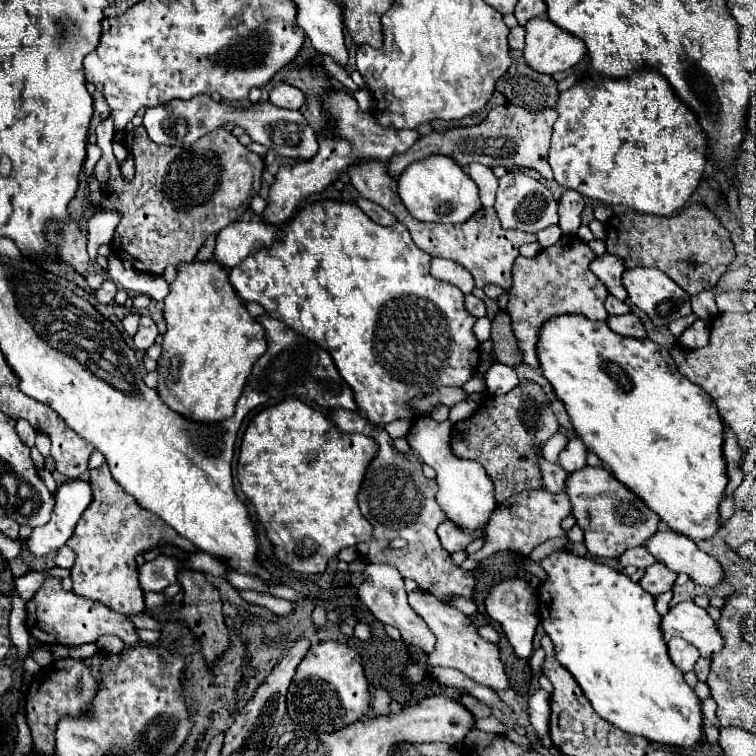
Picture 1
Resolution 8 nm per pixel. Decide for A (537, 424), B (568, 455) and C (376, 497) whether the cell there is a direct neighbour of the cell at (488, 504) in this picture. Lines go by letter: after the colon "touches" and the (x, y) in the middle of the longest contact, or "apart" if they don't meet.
A: touches (475, 461)
B: apart
C: touches (437, 502)

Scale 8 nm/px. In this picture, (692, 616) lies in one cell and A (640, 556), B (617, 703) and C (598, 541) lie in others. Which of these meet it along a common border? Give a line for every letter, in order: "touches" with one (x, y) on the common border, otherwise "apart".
A: apart
B: touches (661, 629)
C: apart

